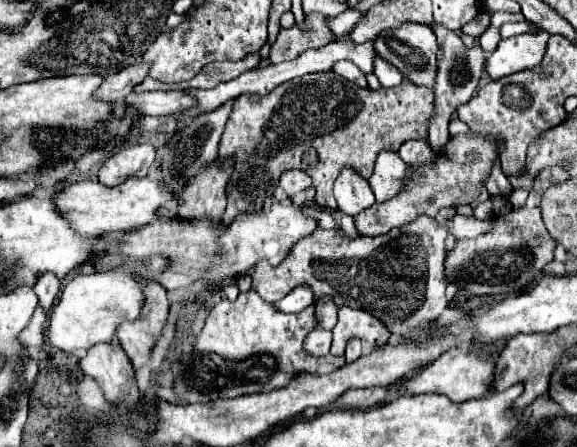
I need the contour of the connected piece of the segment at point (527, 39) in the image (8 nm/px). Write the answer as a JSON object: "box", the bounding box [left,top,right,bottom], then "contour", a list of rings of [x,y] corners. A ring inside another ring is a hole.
{"box":[486,32,550,80],"contour":[[[538,32],[502,40],[498,48],[488,56],[486,72],[492,76],[492,80],[498,80],[514,72],[538,66],[544,58],[548,38],[550,38],[548,32]]]}

